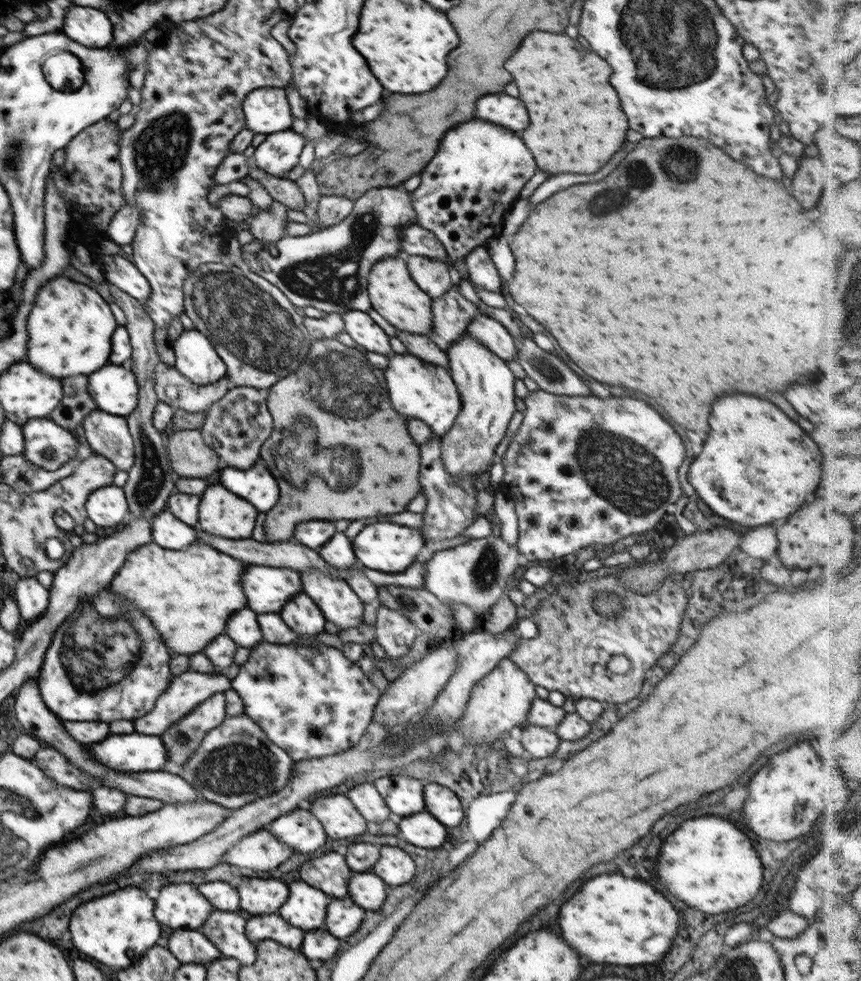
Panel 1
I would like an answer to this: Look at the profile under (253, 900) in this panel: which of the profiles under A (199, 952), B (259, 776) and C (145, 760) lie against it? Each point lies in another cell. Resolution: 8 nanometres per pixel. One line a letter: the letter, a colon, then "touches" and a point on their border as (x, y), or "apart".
A: apart
B: apart
C: apart

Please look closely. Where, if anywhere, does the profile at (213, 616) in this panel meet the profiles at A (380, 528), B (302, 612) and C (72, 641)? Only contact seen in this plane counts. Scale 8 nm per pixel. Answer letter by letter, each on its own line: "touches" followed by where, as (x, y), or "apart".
A: apart
B: apart
C: touches (144, 614)

